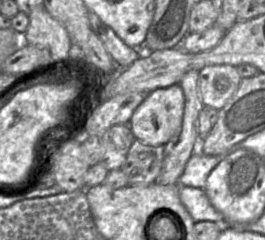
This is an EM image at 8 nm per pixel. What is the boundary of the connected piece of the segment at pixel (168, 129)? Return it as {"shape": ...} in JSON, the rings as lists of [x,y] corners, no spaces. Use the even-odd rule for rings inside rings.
{"shape":[[[179,84],[159,88],[146,96],[128,125],[135,139],[164,147],[181,130],[184,106],[184,92]]]}

